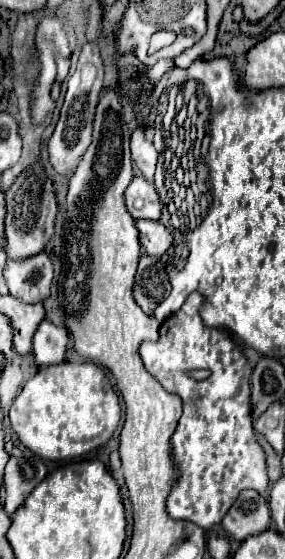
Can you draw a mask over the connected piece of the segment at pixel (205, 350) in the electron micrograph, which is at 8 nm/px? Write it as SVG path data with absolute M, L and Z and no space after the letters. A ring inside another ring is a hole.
M189 295L179 311L169 315L159 329L157 341L143 341L139 355L151 363L151 375L183 401L183 415L171 437L171 457L179 469L177 481L167 495L167 511L173 519L187 519L203 529L221 523L243 489L255 489L269 495L269 477L265 451L257 443L251 423L251 365L233 339L215 327L203 325L199 315L201 297ZM207 369L211 375L203 381L191 377L191 371Z

